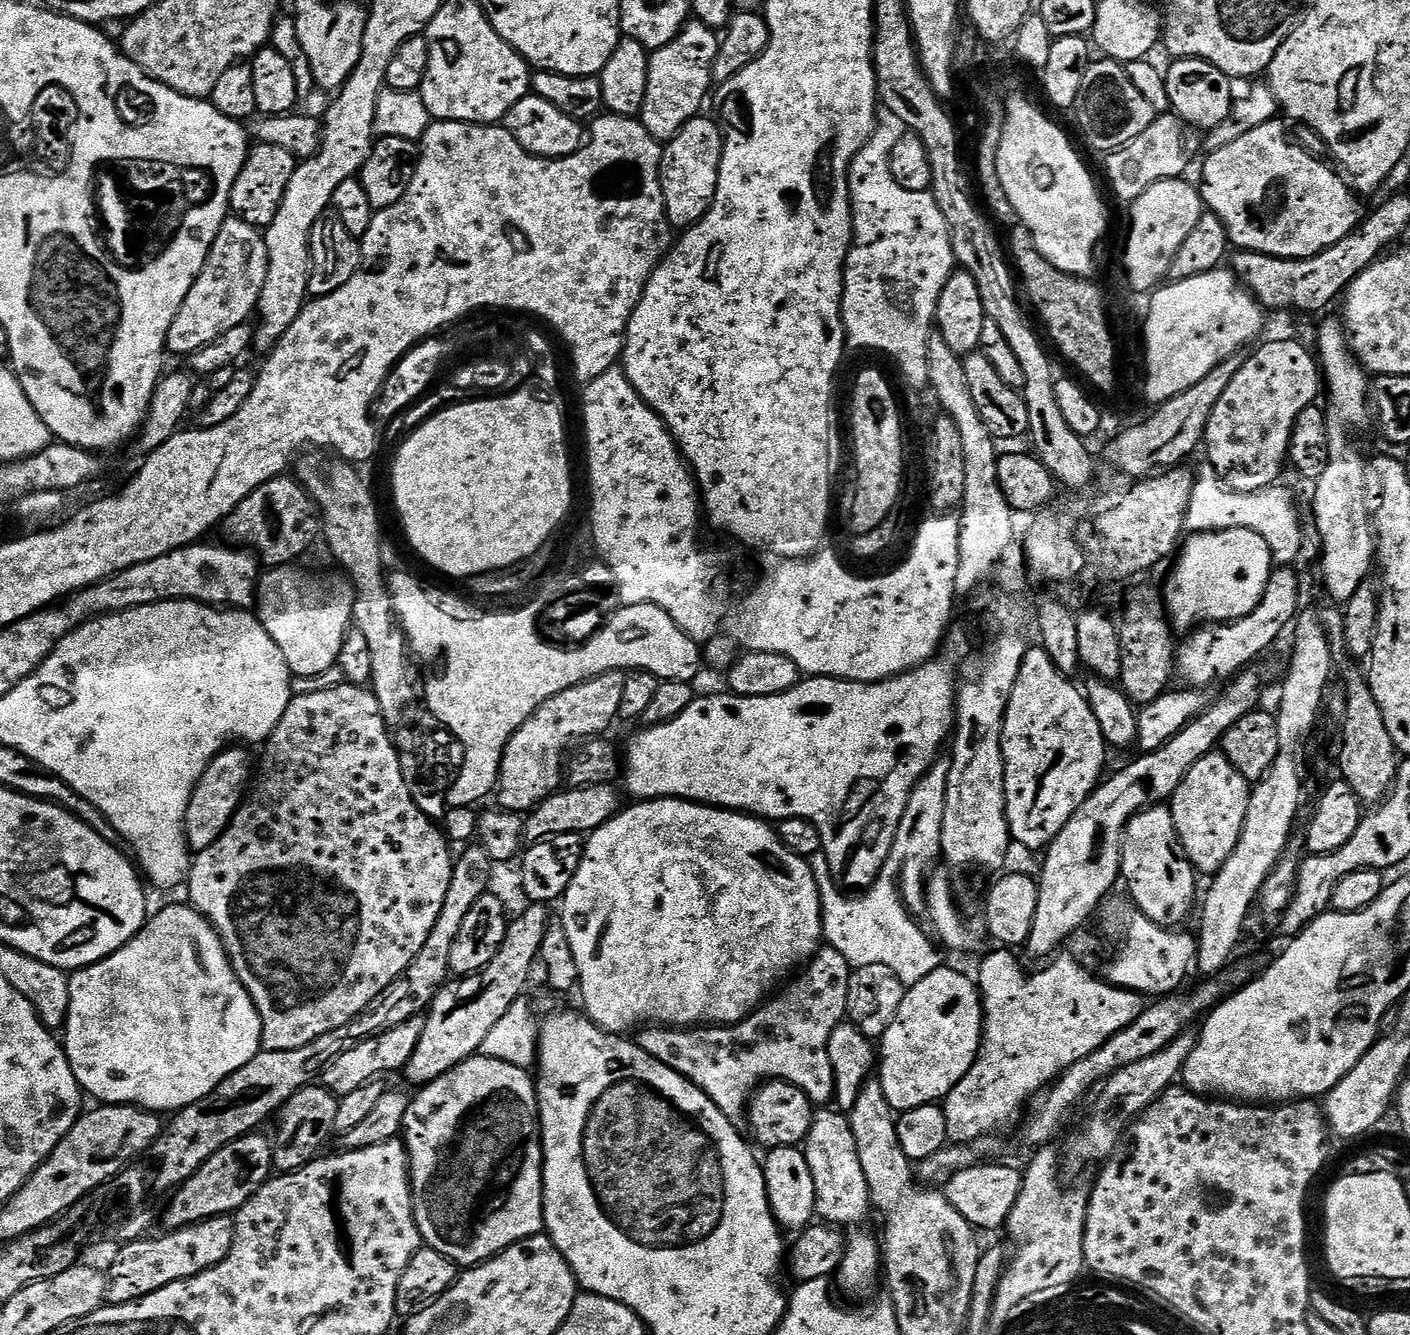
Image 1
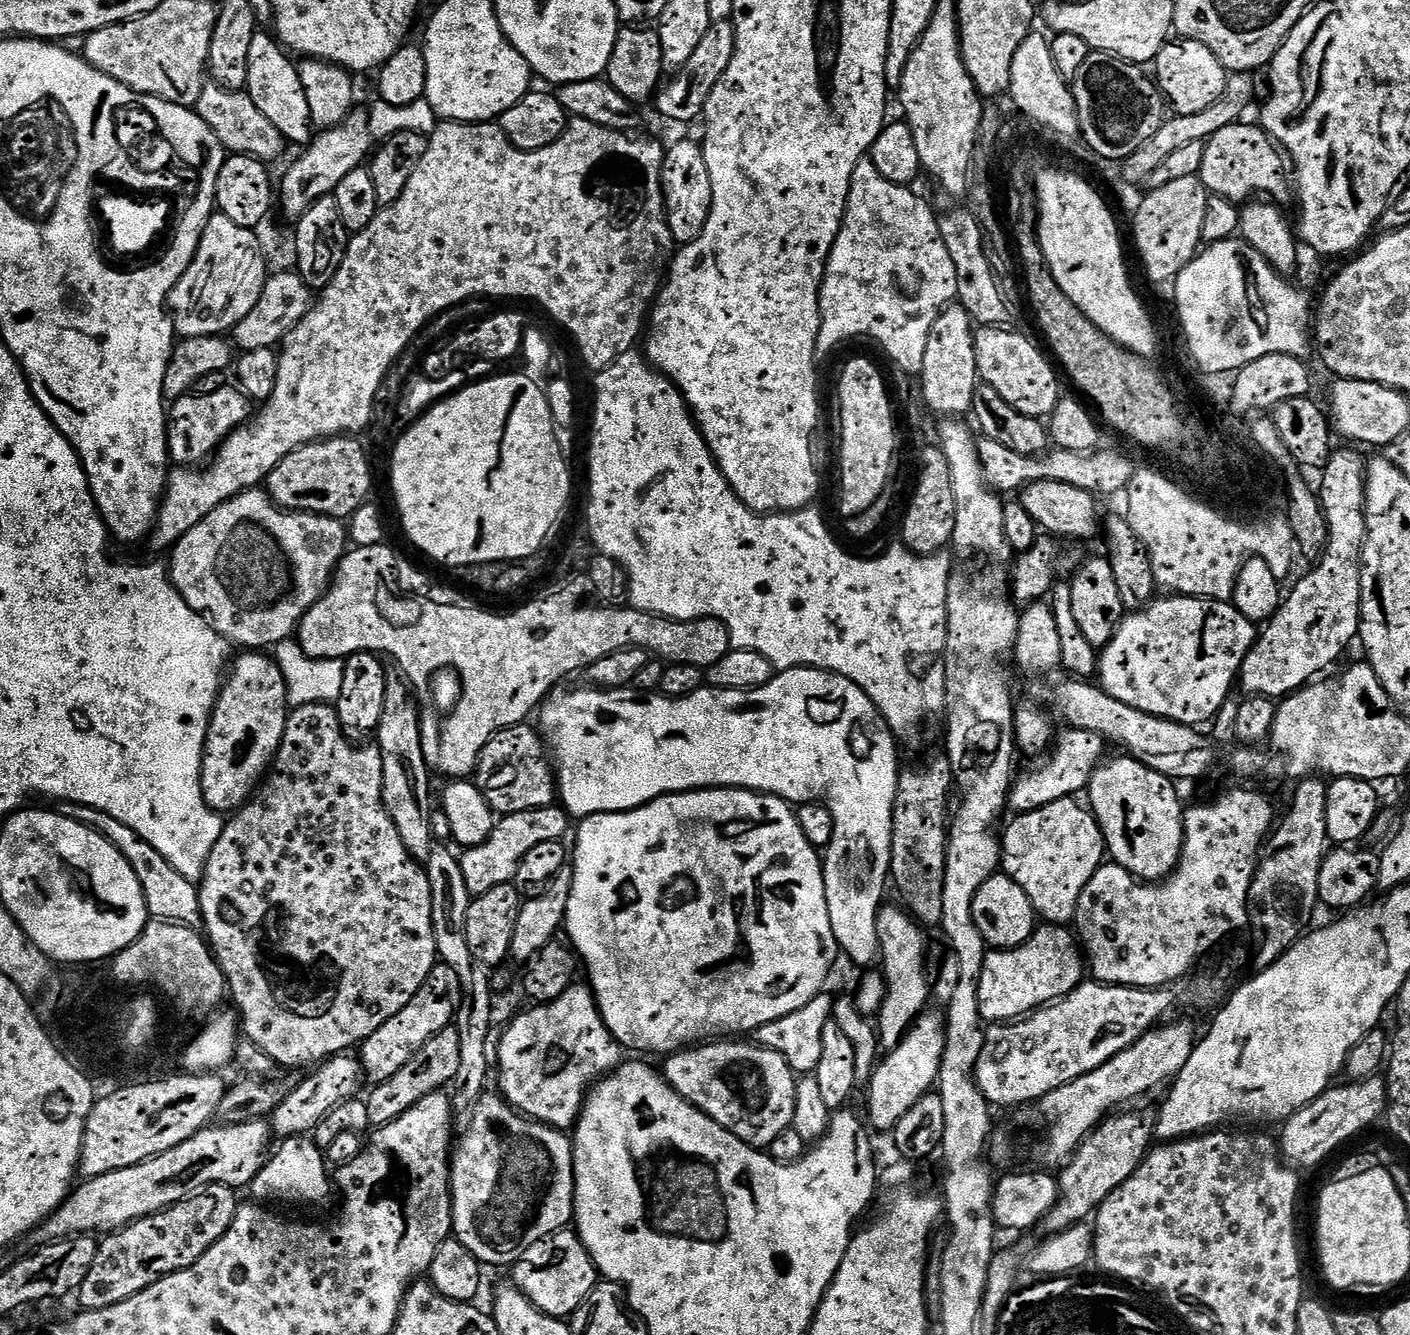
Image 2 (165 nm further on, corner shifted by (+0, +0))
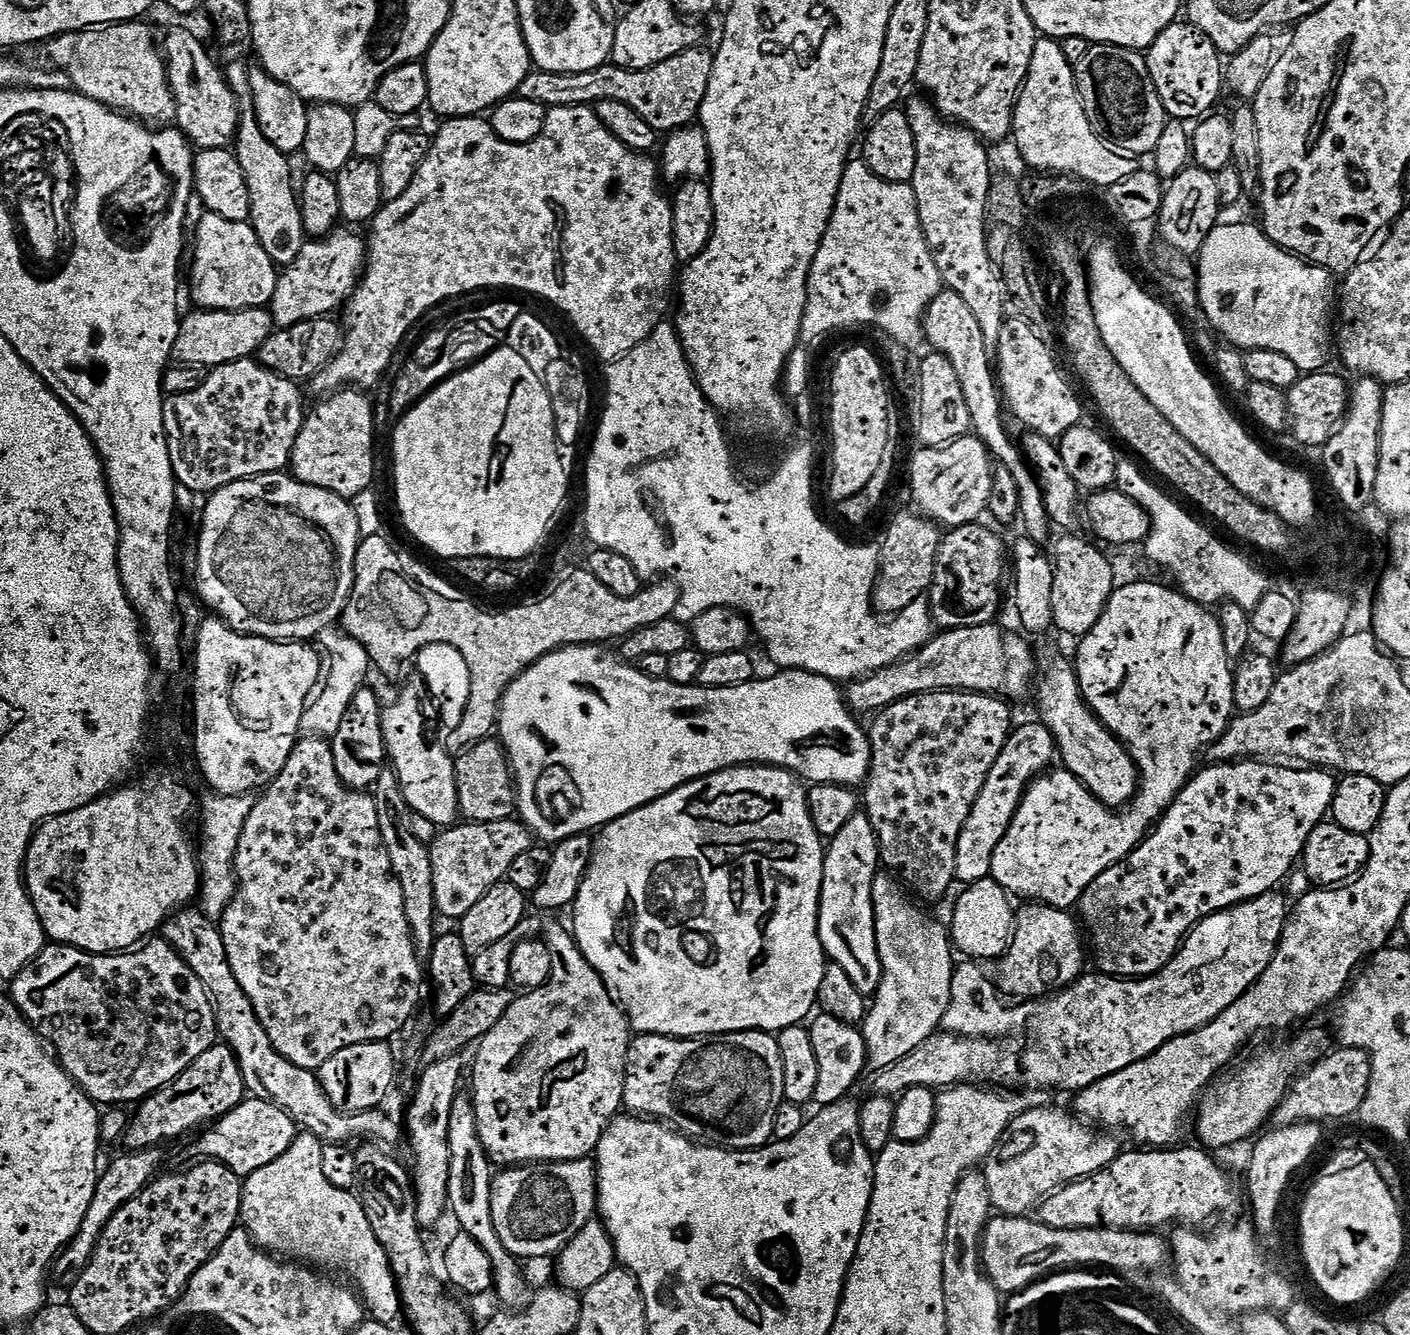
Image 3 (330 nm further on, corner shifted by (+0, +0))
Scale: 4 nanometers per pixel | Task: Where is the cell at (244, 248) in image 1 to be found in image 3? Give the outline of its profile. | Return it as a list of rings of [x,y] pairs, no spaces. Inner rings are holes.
[[[210,211],[203,213],[196,228],[196,253],[192,256],[192,300],[197,309],[209,312],[237,312],[268,308],[278,275],[270,254],[262,250],[251,223],[230,222]]]

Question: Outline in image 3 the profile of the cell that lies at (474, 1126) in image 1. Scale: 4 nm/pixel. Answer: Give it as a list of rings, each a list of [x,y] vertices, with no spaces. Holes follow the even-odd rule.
[[[592,1158],[508,1166],[497,1171],[492,1181],[490,1214],[494,1214],[494,1230],[498,1230],[498,1238],[508,1253],[524,1262],[540,1260],[543,1256],[555,1257],[597,1212],[596,1162]]]

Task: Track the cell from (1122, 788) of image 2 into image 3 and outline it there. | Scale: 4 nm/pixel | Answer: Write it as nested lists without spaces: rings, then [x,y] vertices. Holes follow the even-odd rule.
[[[1059,654],[1051,655],[1046,657],[1045,660],[1041,659],[1039,661],[1038,675],[1034,680],[1034,697],[1036,696],[1036,704],[1040,707],[1039,719],[1050,730],[1050,734],[1056,740],[1058,756],[1062,764],[1064,760],[1063,767],[1072,775],[1078,777],[1107,808],[1113,810],[1123,809],[1135,796],[1136,790],[1140,786],[1140,773],[1136,763],[1133,762],[1132,755],[1128,753],[1127,747],[1121,744],[1097,720],[1096,713],[1085,704],[1083,696],[1080,695],[1080,680],[1076,676],[1073,661]]]

